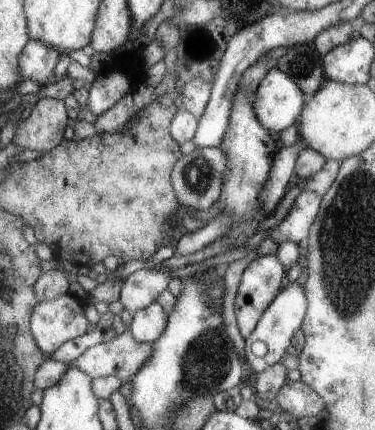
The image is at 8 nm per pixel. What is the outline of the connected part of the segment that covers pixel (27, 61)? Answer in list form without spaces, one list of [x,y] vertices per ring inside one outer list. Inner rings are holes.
[[[32,40],[24,48],[24,52],[21,52],[19,72],[23,80],[32,79],[43,87],[53,77],[59,58],[61,58],[61,53],[55,48]]]

